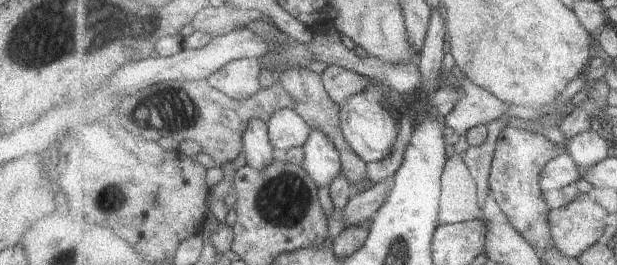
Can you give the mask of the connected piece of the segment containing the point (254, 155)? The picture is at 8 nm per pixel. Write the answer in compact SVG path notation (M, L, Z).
M255 117L250 120L243 142L245 160L253 168L265 170L277 159L277 150L271 142L268 123L262 118Z

